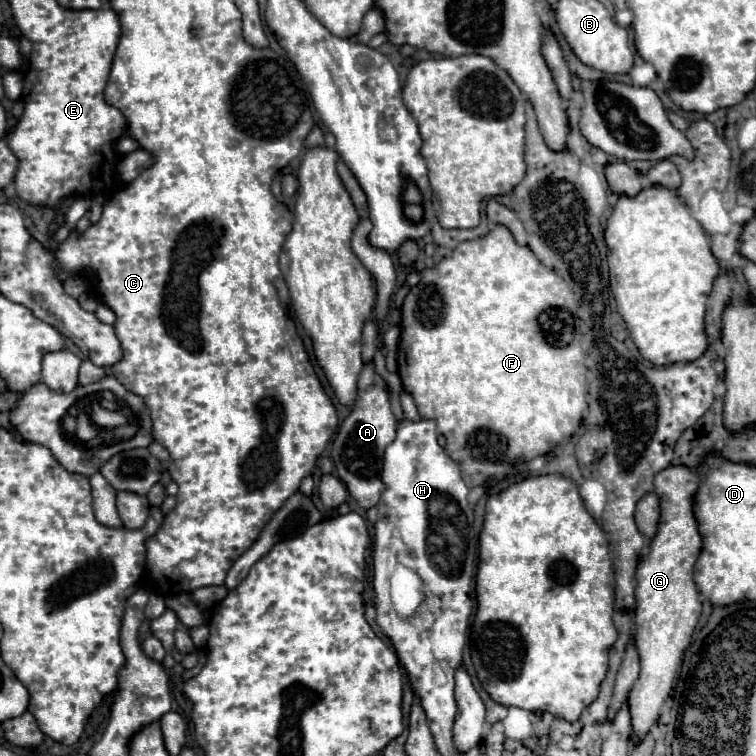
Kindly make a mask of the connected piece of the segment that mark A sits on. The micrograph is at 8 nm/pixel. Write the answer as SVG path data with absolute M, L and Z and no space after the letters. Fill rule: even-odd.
M372 364L362 368L362 374L358 378L356 402L352 406L350 416L342 422L338 436L332 444L332 460L336 464L338 476L346 484L358 506L364 510L376 506L380 494L386 490L386 484L380 478L382 460L384 460L384 450L394 442L396 436L396 420L390 412L390 400L384 386L386 382L374 372Z

